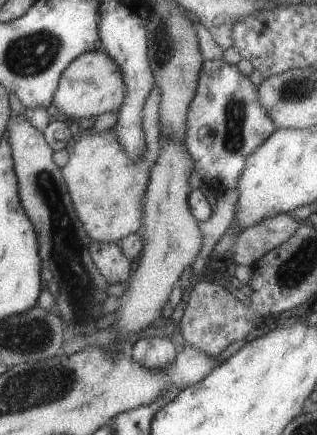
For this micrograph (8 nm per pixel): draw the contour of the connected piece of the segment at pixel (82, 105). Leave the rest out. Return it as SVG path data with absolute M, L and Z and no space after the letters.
M104 50L87 52L64 69L53 94L52 104L60 111L59 118L85 125L102 113L118 111L126 94L124 85L119 66Z

